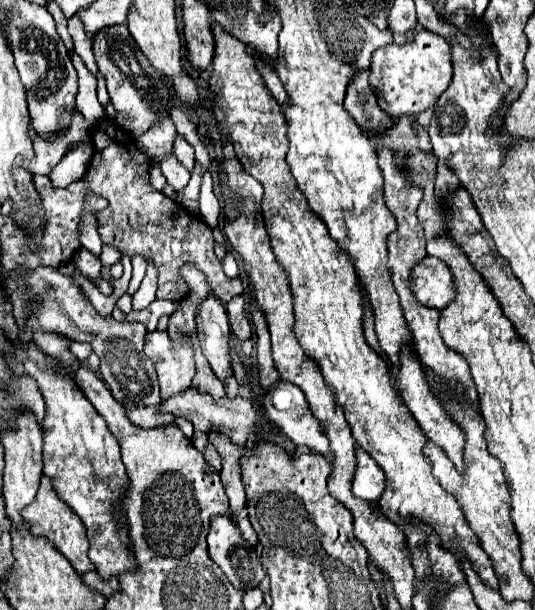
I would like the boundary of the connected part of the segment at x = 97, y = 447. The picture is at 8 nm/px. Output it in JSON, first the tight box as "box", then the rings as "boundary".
{"box":[22,328,134,578],"boundary":[[[22,328],[22,344],[36,344],[46,356],[58,362],[58,370],[44,370],[34,360],[24,362],[24,370],[36,380],[38,390],[46,402],[46,416],[42,420],[44,436],[44,474],[52,478],[58,496],[80,516],[86,526],[90,550],[88,558],[94,562],[96,572],[102,578],[120,576],[126,570],[134,570],[134,558],[128,548],[126,528],[116,528],[114,502],[126,492],[126,472],[120,460],[120,448],[108,430],[102,416],[86,400],[84,392],[76,384],[74,376],[80,362],[70,352],[70,340],[56,332]]]}

